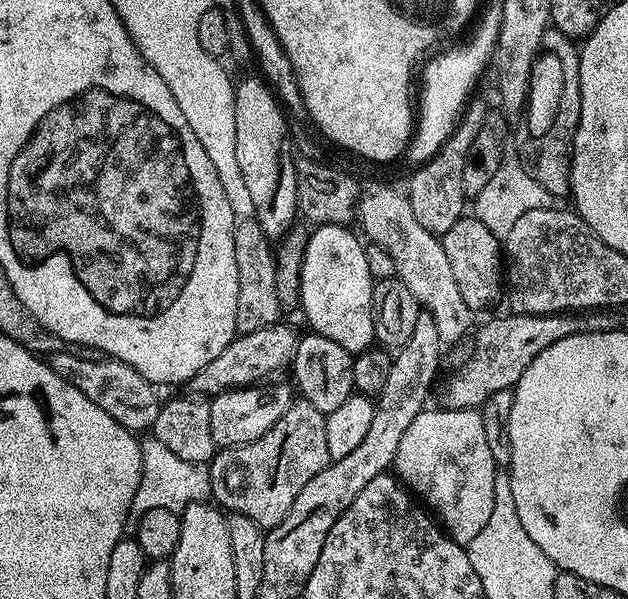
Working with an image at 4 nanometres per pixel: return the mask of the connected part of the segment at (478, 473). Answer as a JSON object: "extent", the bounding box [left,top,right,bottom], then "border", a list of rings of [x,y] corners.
{"extent":[394,406,498,546],"border":[[[443,406],[431,408],[420,412],[418,418],[410,422],[398,446],[394,472],[431,509],[448,537],[455,544],[467,546],[474,542],[486,522],[490,522],[498,465],[492,457],[490,442],[486,442],[486,426],[482,426],[479,411]]]}

